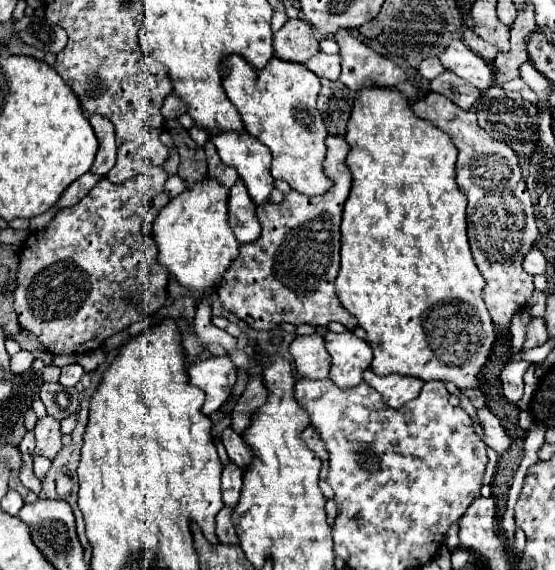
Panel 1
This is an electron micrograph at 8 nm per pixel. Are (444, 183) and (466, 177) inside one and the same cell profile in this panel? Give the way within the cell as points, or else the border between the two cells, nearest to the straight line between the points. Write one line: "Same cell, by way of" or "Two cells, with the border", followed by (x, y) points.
Two cells, with the border (451, 141), (458, 151), (455, 165), (456, 182), (458, 188), (464, 193), (468, 201), (466, 219)

